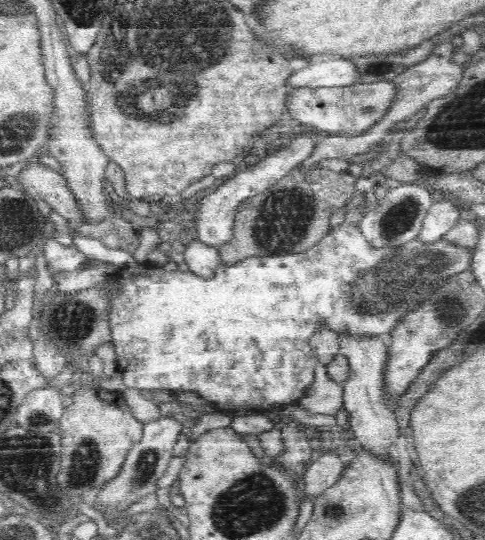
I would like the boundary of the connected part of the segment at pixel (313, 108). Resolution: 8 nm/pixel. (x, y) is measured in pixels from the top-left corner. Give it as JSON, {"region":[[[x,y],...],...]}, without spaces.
{"region":[[[382,80],[380,82],[360,85],[356,83],[343,87],[316,87],[316,89],[290,89],[292,97],[286,101],[288,114],[285,116],[312,127],[322,133],[346,134],[355,136],[376,125],[396,101],[396,86],[394,83]]]}

